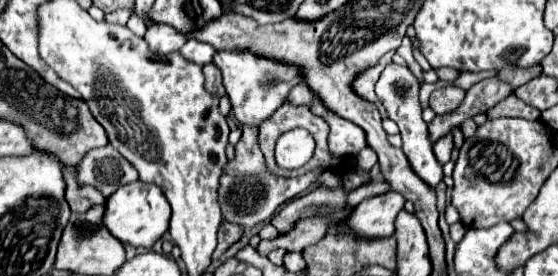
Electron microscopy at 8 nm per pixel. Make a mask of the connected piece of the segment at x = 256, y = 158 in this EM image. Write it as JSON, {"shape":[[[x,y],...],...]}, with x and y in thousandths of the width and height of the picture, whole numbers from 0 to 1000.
{"shape":[[[448,457],[434,464],[434,500],[423,522],[423,572],[405,594],[401,630],[394,645],[394,746],[401,797],[419,804],[427,819],[455,819],[484,797],[487,775],[498,761],[498,746],[523,725],[538,696],[552,688],[573,630],[573,623],[552,623],[534,645],[491,638],[487,623],[480,623],[473,594],[459,493],[462,493],[462,464],[448,464]]]}

